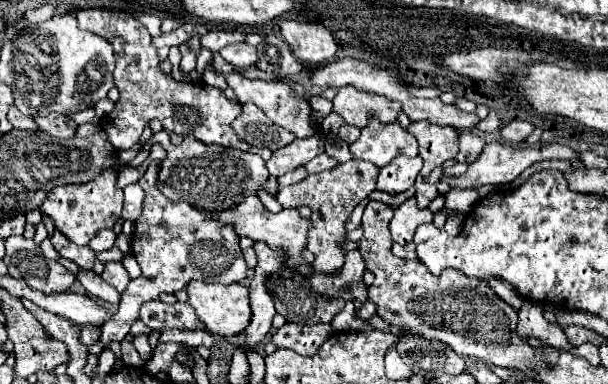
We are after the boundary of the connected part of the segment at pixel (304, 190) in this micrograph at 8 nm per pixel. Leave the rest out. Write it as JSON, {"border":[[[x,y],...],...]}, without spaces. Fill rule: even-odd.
{"border":[[[351,159],[347,163],[339,163],[335,169],[331,171],[323,171],[323,173],[310,174],[303,181],[291,186],[283,187],[277,193],[277,201],[283,207],[299,207],[299,205],[307,205],[311,207],[311,221],[313,221],[313,229],[309,233],[309,243],[307,249],[315,255],[313,267],[319,273],[339,273],[345,261],[345,253],[347,249],[343,247],[349,239],[347,239],[347,227],[345,223],[349,221],[353,209],[359,205],[361,199],[365,199],[367,195],[371,195],[377,187],[377,173],[379,169],[373,163],[367,161],[359,161],[359,159]]]}

